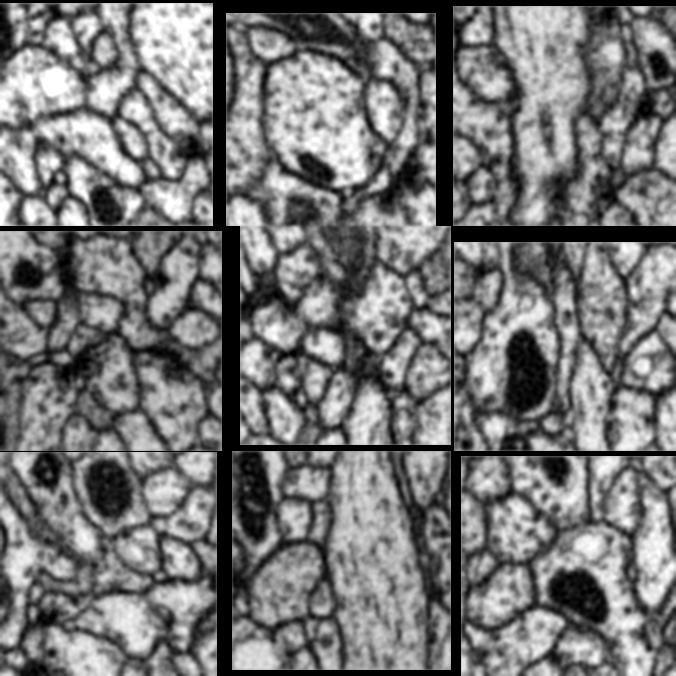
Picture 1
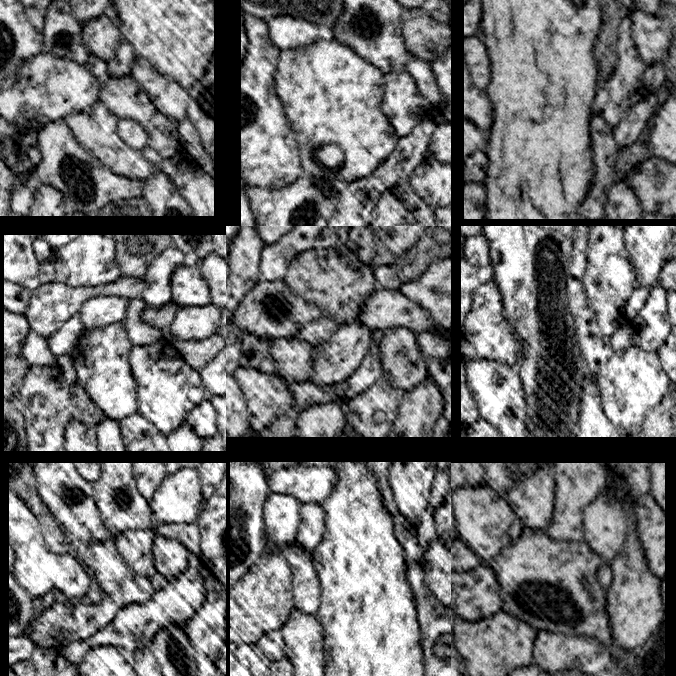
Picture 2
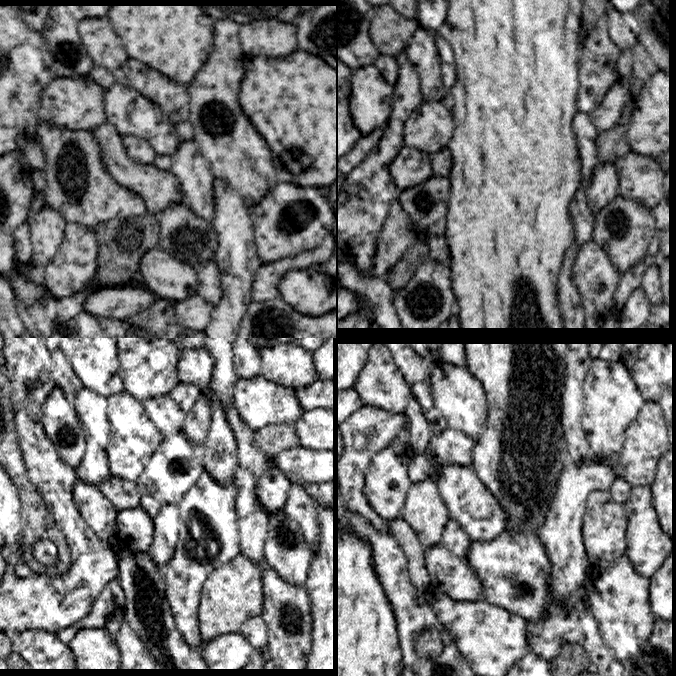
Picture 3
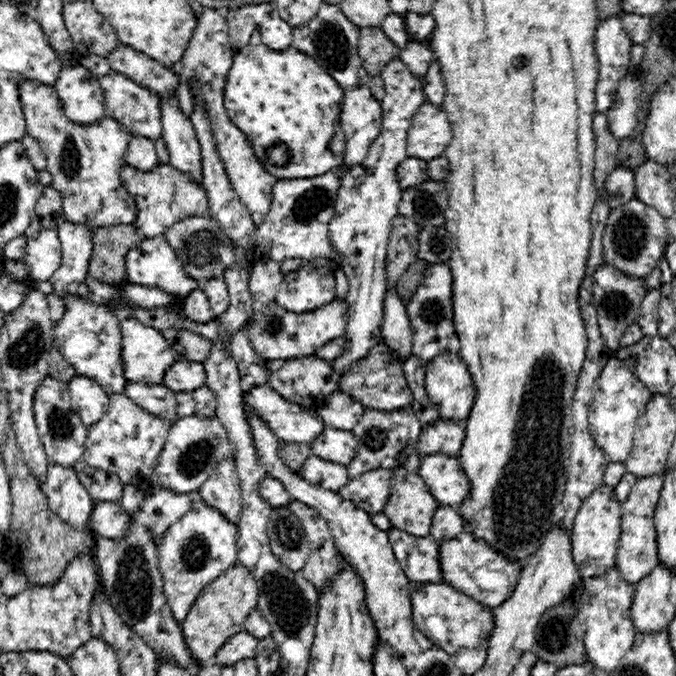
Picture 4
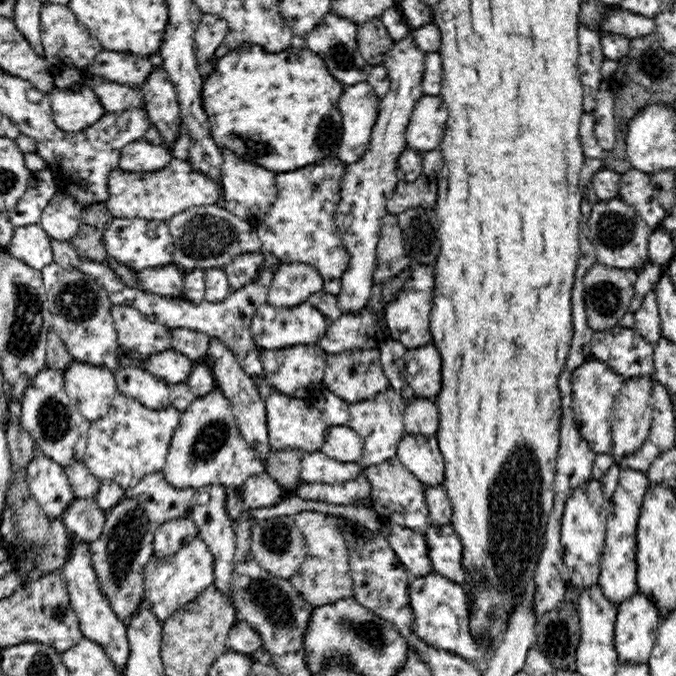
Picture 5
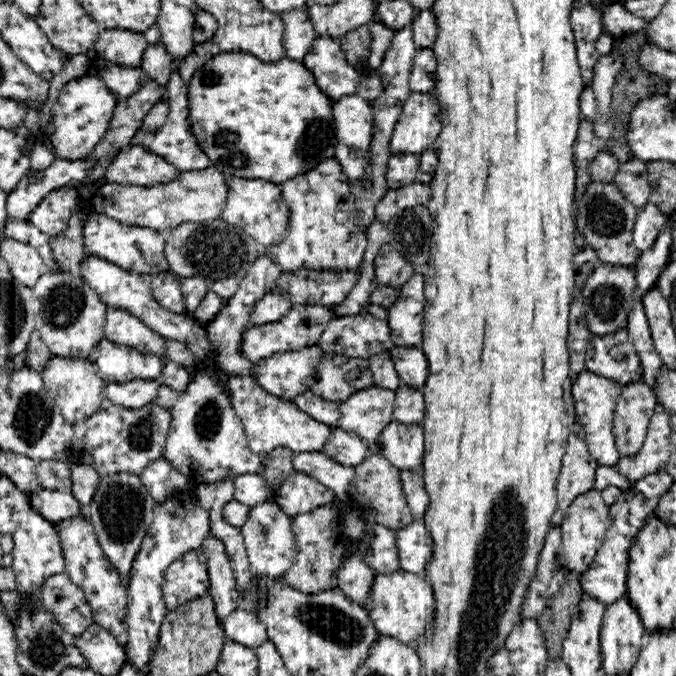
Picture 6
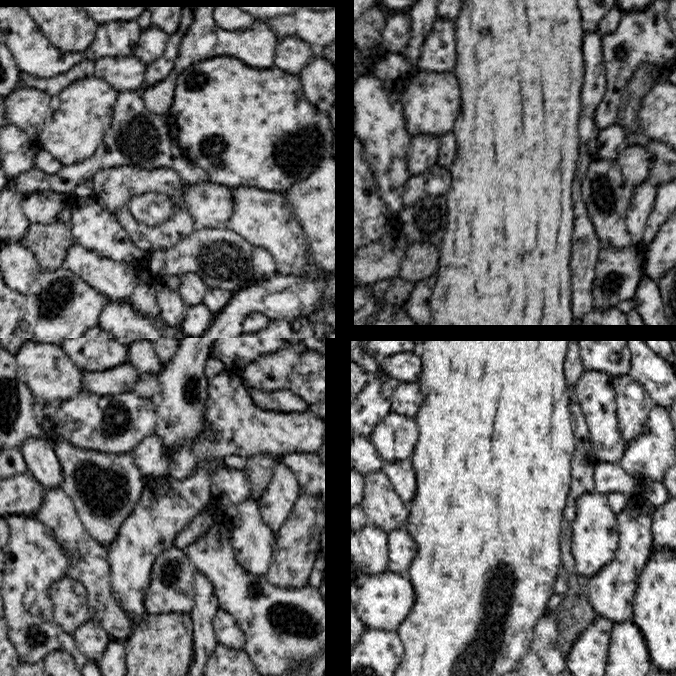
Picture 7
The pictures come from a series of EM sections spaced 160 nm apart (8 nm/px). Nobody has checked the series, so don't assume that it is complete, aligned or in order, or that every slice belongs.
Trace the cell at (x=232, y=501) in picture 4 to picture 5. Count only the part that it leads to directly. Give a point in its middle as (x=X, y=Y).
(x=207, y=509)

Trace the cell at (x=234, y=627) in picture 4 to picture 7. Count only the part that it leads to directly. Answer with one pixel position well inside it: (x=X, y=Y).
(x=158, y=654)

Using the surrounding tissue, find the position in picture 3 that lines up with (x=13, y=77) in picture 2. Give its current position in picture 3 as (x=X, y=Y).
(x=23, y=92)

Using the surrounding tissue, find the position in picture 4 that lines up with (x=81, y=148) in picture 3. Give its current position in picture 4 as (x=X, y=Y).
(x=83, y=147)

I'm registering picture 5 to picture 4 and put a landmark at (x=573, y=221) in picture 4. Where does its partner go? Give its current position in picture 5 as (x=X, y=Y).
(x=566, y=223)

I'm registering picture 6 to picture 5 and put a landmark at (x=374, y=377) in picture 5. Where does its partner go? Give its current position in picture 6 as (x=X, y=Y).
(x=373, y=378)

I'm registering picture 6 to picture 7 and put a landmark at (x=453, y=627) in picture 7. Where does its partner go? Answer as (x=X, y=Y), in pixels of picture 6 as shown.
(x=443, y=621)

